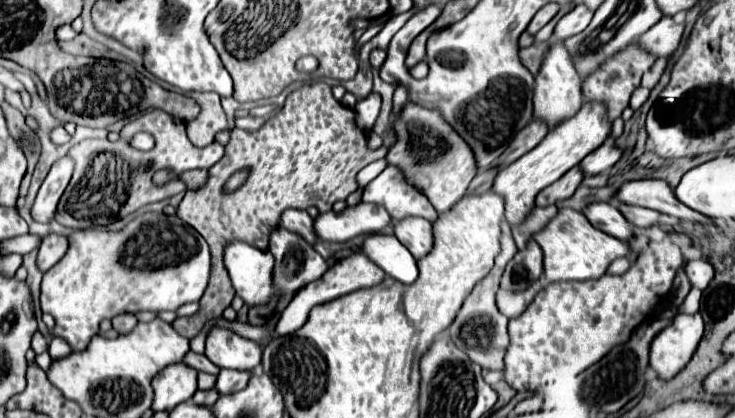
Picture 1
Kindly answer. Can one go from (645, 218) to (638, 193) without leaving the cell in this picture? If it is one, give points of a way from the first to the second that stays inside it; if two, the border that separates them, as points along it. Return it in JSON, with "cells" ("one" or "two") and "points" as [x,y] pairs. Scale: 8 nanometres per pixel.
{"cells":"two","points":[[616,204],[624,203],[636,205],[639,207],[649,208],[658,211],[661,214]]}

